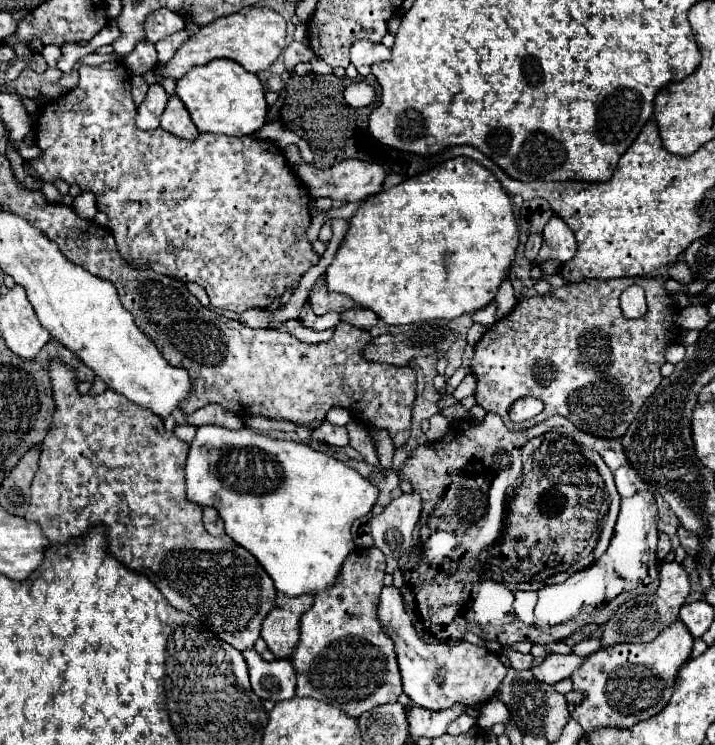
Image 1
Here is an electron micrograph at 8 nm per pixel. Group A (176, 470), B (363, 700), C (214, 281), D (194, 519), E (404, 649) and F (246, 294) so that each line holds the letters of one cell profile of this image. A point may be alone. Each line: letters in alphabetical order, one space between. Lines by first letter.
A D
B
C F
E

